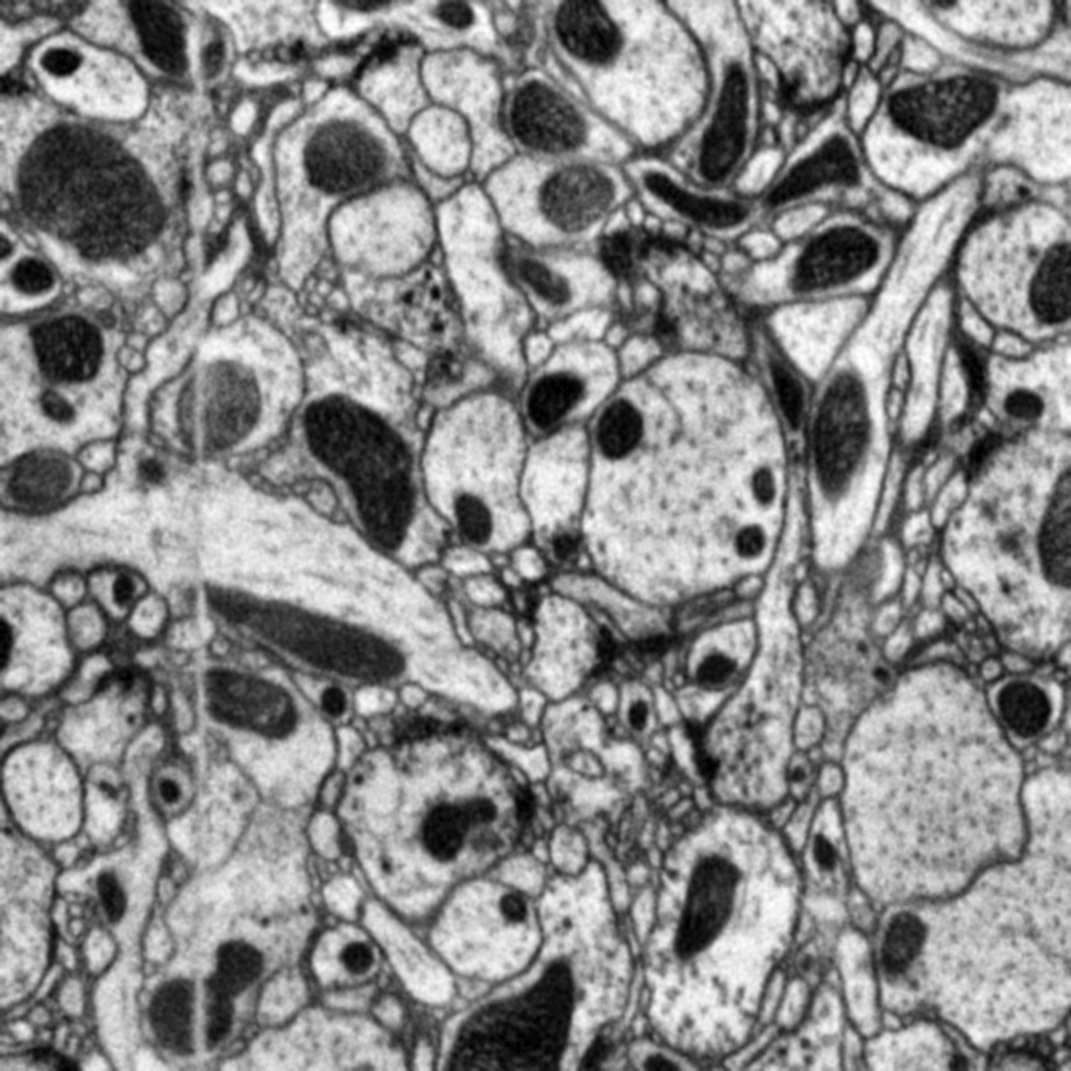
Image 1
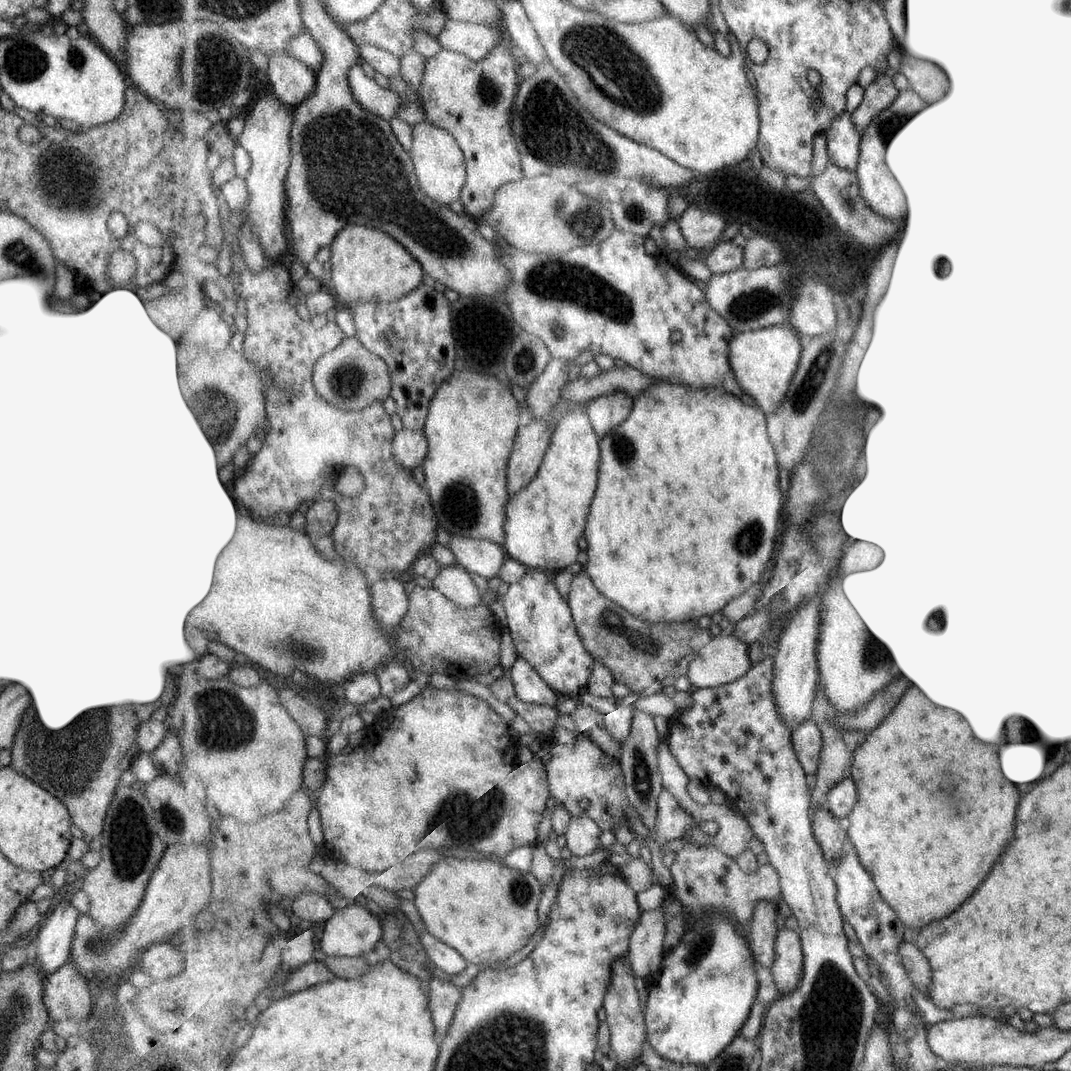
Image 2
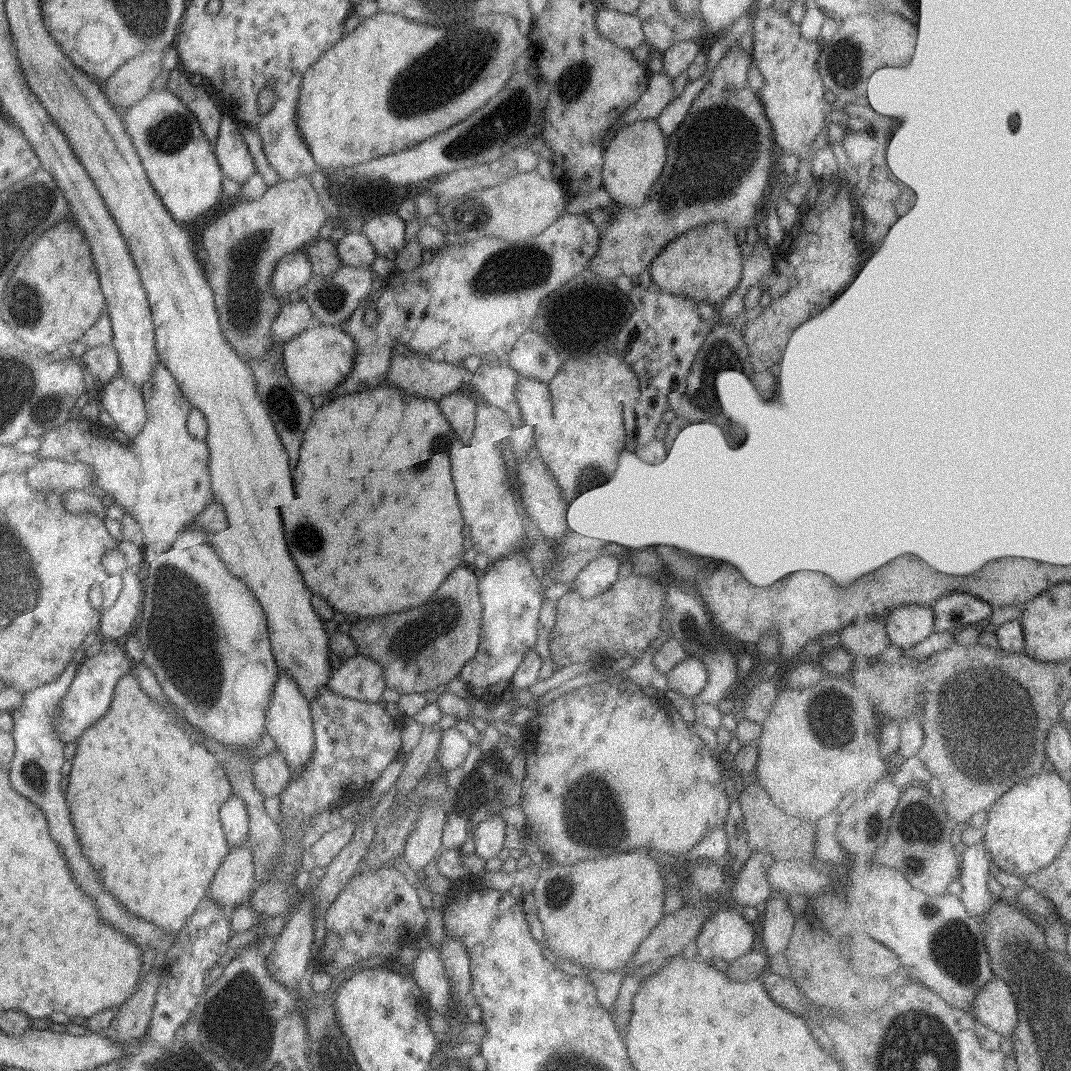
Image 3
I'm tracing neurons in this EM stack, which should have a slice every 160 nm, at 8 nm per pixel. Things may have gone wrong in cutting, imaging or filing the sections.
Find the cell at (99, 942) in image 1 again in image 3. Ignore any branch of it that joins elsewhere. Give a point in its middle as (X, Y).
(994, 1005)

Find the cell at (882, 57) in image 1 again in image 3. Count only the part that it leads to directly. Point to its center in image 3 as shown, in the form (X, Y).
(198, 103)

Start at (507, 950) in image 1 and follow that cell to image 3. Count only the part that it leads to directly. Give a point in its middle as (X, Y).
(595, 914)

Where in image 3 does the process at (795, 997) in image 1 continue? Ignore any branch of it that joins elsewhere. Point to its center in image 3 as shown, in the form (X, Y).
(286, 963)

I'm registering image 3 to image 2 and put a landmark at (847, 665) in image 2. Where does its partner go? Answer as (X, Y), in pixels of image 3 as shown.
(224, 676)

